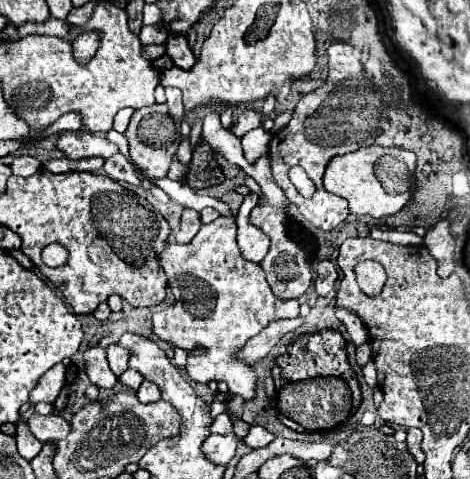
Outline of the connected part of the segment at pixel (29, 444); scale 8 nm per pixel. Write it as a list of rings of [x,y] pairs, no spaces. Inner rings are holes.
[[[17,422],[17,448],[19,448],[19,454],[25,458],[25,460],[33,460],[39,452],[41,452],[41,442],[37,438],[31,436],[29,428],[25,426],[25,422]]]

